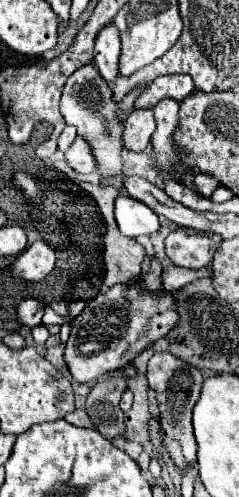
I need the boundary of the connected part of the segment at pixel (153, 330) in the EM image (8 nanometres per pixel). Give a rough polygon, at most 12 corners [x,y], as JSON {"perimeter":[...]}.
{"perimeter":[[135,282],[71,322],[77,382],[121,370],[179,322],[169,292]]}

